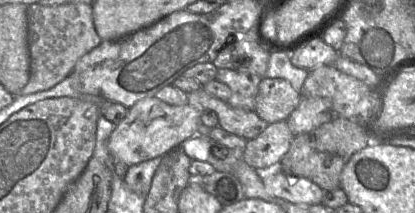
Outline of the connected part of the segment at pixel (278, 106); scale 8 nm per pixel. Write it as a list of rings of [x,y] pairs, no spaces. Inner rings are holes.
[[[263,77],[258,87],[255,112],[269,124],[286,121],[301,98],[301,93],[285,79]]]

